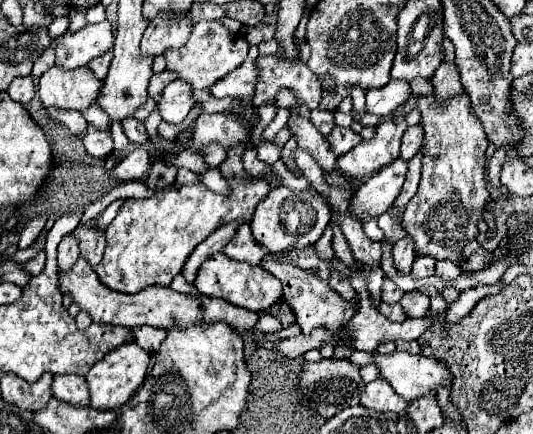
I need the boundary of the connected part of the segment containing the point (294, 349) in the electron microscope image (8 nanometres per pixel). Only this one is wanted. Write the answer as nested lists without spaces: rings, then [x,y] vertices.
[[[317,328],[313,330],[309,336],[305,334],[299,334],[295,338],[287,338],[287,340],[281,340],[275,350],[281,352],[283,356],[287,358],[297,358],[301,354],[305,354],[307,350],[311,348],[319,348],[321,342],[333,342],[333,334],[327,330],[327,328]]]

